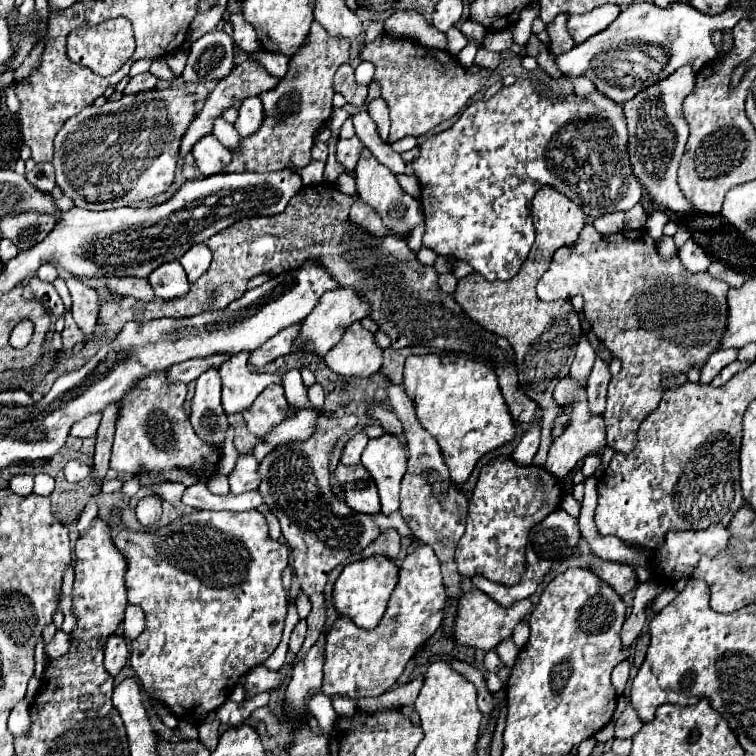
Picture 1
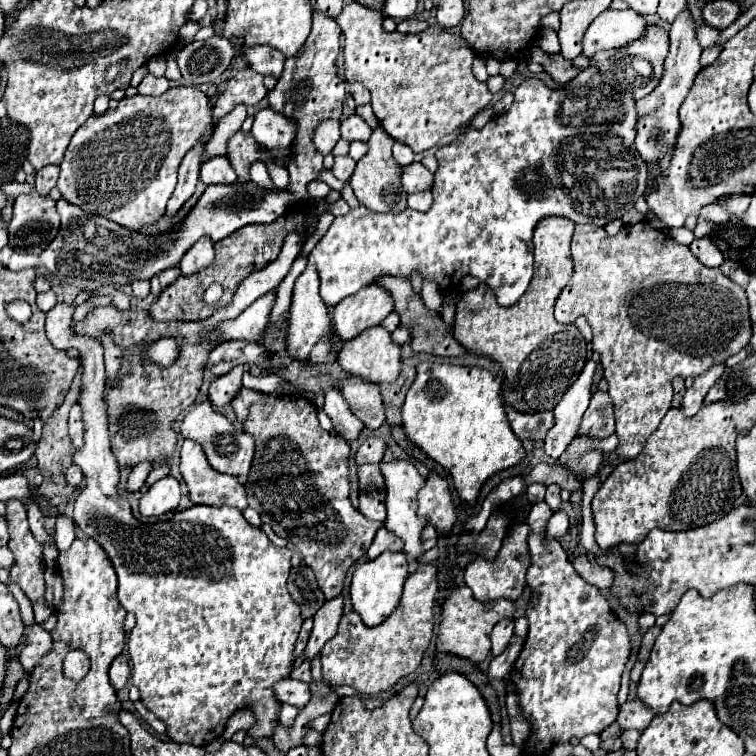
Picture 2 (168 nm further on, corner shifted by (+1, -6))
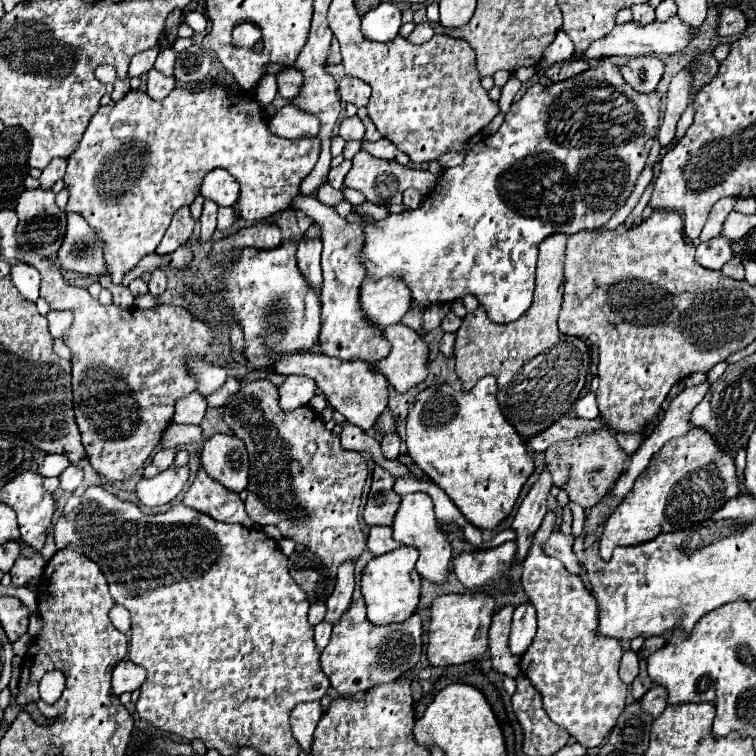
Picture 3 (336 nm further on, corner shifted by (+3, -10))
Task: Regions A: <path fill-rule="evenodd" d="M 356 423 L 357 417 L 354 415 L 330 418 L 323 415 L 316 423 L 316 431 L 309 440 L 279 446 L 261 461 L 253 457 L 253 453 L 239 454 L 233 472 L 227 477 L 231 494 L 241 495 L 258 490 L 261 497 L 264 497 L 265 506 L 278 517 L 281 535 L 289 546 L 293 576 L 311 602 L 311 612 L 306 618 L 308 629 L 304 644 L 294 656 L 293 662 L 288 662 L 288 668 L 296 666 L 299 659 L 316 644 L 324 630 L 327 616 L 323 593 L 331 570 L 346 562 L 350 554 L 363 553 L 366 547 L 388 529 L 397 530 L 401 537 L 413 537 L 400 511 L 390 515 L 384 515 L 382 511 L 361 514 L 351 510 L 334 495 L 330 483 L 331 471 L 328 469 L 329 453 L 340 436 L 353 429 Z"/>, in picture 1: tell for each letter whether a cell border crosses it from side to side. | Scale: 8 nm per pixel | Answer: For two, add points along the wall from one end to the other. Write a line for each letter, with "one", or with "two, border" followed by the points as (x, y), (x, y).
A: two, border (259, 461), (258, 472), (260, 481), (257, 489)

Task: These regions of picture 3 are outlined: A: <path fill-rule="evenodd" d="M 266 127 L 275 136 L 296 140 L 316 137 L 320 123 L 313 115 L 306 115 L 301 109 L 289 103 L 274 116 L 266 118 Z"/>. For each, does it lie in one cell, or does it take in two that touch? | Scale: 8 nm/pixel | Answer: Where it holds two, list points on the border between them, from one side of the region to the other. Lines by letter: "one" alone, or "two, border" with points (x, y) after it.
A: one

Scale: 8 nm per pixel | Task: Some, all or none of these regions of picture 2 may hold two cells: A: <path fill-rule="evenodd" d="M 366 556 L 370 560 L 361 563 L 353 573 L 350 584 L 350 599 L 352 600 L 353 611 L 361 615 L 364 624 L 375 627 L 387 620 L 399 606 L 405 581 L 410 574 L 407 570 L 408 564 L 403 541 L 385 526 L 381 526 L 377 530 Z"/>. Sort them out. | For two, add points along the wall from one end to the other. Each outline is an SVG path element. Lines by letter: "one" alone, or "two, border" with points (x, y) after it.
A: two, border (403, 551), (383, 551), (370, 559)

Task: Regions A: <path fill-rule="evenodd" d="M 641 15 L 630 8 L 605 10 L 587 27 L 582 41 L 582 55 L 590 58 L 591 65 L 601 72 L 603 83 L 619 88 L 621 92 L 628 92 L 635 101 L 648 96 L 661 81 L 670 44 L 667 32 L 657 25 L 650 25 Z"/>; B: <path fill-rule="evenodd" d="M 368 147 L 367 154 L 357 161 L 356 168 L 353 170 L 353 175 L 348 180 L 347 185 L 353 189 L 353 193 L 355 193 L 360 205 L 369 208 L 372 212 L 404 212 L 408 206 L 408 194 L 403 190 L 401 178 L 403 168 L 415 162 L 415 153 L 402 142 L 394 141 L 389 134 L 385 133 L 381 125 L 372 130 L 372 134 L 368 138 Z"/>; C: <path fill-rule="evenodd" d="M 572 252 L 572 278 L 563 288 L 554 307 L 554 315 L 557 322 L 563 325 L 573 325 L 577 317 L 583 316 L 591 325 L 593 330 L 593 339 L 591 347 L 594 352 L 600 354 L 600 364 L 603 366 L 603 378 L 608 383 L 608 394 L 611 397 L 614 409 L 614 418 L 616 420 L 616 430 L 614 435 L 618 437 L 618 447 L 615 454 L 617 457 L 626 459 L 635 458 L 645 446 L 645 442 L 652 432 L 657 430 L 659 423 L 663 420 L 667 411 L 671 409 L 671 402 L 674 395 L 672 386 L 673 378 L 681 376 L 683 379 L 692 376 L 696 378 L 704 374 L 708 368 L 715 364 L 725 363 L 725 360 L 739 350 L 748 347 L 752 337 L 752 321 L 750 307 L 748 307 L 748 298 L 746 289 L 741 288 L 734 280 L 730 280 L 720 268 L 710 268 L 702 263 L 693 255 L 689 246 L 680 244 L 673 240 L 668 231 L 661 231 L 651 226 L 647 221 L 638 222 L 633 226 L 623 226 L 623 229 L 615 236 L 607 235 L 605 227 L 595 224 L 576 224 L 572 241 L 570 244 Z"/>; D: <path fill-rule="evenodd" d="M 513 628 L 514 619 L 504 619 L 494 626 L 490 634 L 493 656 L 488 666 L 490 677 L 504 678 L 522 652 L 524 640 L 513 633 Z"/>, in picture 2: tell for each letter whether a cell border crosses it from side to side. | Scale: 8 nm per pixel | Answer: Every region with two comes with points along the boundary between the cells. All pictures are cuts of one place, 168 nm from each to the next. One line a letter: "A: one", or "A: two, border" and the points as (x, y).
A: two, border (650, 25), (641, 36), (632, 42), (622, 47), (599, 50), (590, 59)
B: two, border (394, 141), (391, 146), (391, 154), (403, 167)
C: one
D: two, border (513, 633), (504, 649), (493, 657)

